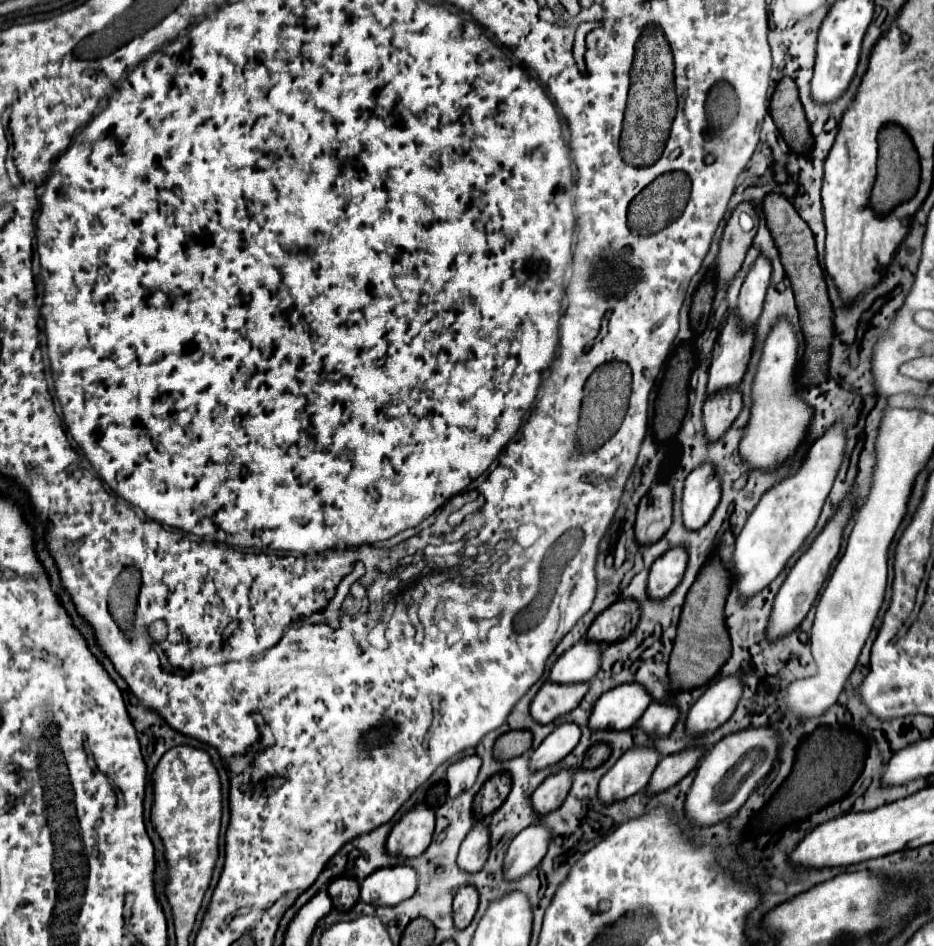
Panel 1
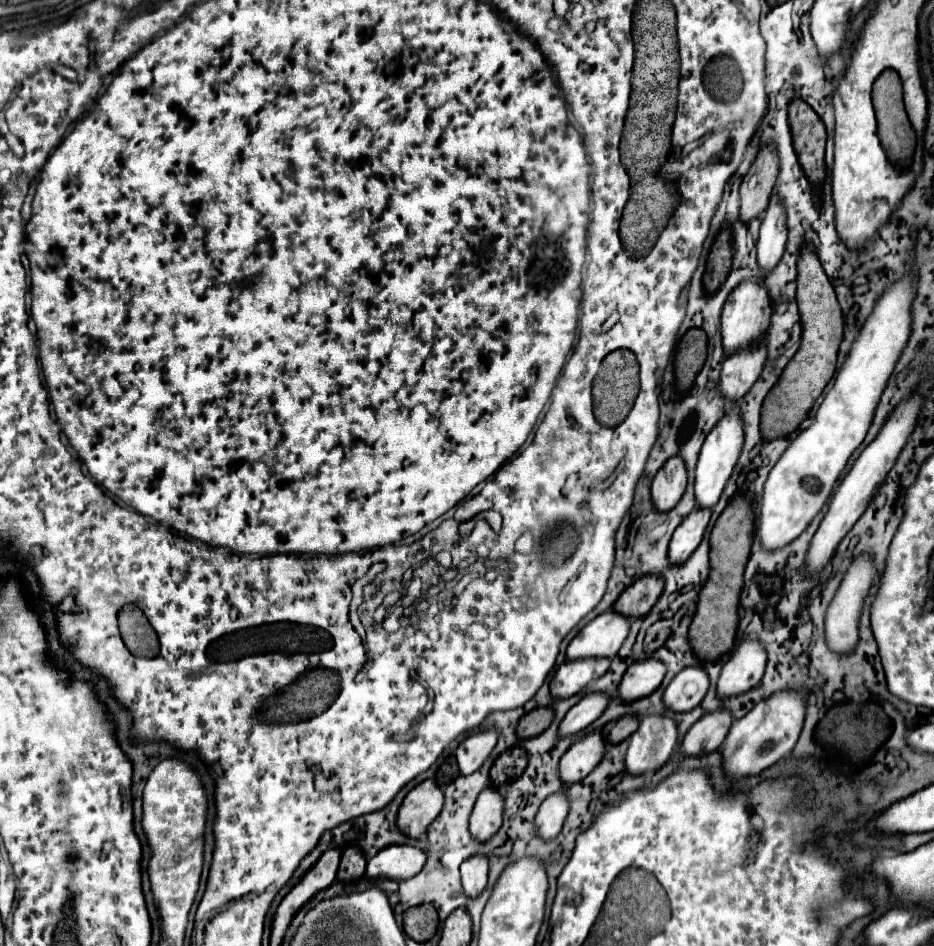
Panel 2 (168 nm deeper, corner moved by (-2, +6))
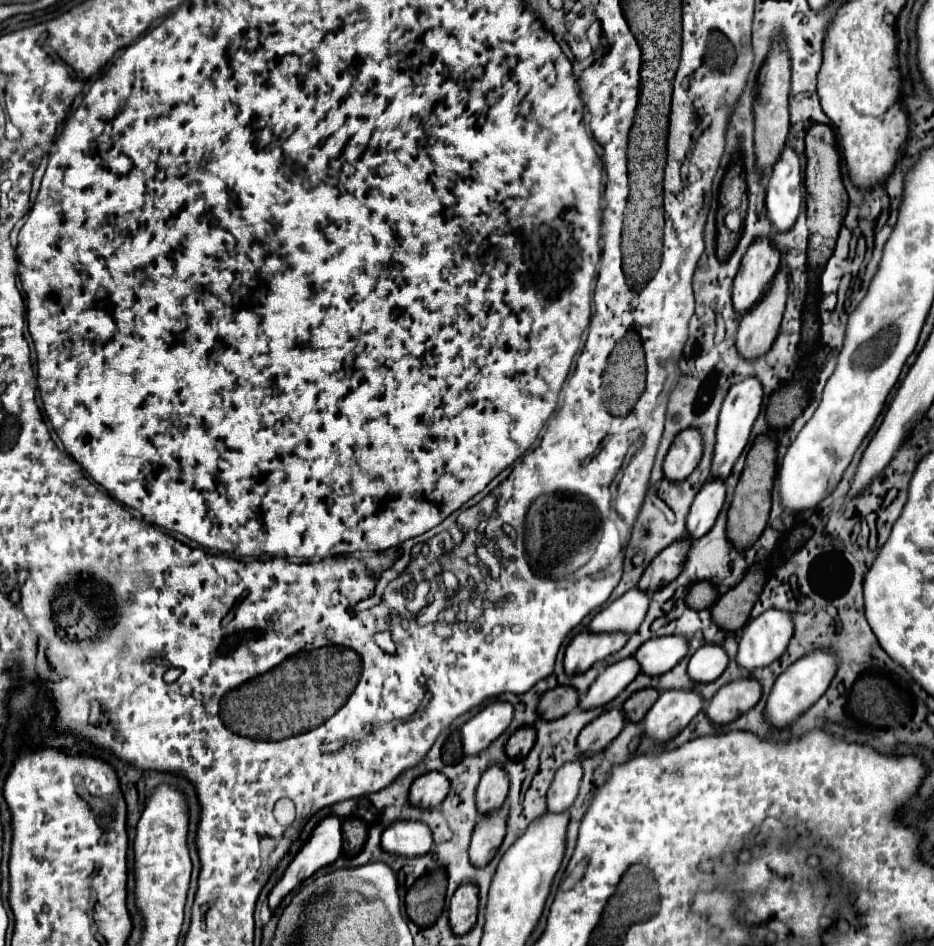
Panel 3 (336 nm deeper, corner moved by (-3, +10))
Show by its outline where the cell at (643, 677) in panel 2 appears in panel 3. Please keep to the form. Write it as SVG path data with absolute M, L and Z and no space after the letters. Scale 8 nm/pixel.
M659 636L651 638L635 652L635 658L641 664L641 672L649 676L669 672L689 650L685 636Z

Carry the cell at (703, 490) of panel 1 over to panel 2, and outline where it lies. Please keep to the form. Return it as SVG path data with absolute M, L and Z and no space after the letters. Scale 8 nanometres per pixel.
M732 404L726 412L726 416L714 426L714 430L706 436L706 442L700 450L700 458L696 464L696 478L694 478L694 496L696 496L696 506L698 508L714 508L718 502L732 468L740 456L744 442L744 430L742 430L742 420L740 420L740 406Z

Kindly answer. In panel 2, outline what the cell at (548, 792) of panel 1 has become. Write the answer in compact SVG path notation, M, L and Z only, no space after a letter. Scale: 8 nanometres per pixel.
M600 732L588 734L584 740L572 744L568 752L560 760L560 780L562 784L576 784L584 780L586 774L602 760L606 742L602 740Z

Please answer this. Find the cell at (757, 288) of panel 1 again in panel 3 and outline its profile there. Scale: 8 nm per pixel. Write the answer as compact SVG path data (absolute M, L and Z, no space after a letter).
M785 144L767 182L767 212L777 230L785 232L795 224L801 200L799 154L789 144Z

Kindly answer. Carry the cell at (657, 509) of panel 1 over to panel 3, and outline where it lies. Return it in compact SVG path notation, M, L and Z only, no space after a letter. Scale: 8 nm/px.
M699 428L679 432L665 456L665 478L671 482L687 478L699 464L699 456L703 456L703 436L699 436Z

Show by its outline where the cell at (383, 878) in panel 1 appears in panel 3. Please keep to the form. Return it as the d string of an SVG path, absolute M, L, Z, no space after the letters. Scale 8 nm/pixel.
M397 820L383 830L385 852L401 856L421 856L433 848L431 828L421 820Z

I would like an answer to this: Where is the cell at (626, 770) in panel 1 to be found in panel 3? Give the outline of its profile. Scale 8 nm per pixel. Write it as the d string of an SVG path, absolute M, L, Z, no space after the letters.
M665 690L643 720L645 734L665 742L679 734L705 706L707 700L695 690Z

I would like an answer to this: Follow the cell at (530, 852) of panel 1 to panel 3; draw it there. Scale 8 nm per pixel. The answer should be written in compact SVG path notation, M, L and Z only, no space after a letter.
M579 760L563 764L553 778L553 784L547 792L547 810L549 812L563 812L571 808L571 804L577 798L579 784L583 778L583 768Z

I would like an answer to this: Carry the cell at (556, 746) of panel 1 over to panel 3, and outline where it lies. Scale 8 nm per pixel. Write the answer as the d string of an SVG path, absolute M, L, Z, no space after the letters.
M635 656L623 658L611 666L607 666L597 680L593 682L591 690L581 696L579 708L587 710L587 708L595 708L595 706L603 706L609 700L613 700L621 690L625 690L627 684L631 684L631 680L635 680L635 676L641 672L639 662L635 662Z

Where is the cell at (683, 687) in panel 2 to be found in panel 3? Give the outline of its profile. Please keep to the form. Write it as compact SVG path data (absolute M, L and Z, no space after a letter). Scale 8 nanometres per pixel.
M703 644L689 660L687 674L693 682L713 682L717 680L729 664L729 656L721 644Z

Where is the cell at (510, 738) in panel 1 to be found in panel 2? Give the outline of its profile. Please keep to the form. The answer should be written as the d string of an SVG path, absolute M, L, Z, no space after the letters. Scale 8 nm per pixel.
M536 708L532 712L528 712L526 716L522 716L522 720L516 726L516 736L520 740L528 740L538 736L540 732L544 732L552 722L552 710L550 708Z

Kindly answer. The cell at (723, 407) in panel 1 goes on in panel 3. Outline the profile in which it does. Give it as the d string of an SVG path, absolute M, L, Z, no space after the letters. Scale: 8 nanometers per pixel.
M781 266L779 274L775 274L775 280L771 280L771 286L763 294L761 304L753 306L741 318L737 348L747 360L763 356L775 342L787 302L787 292L789 292L787 270Z

